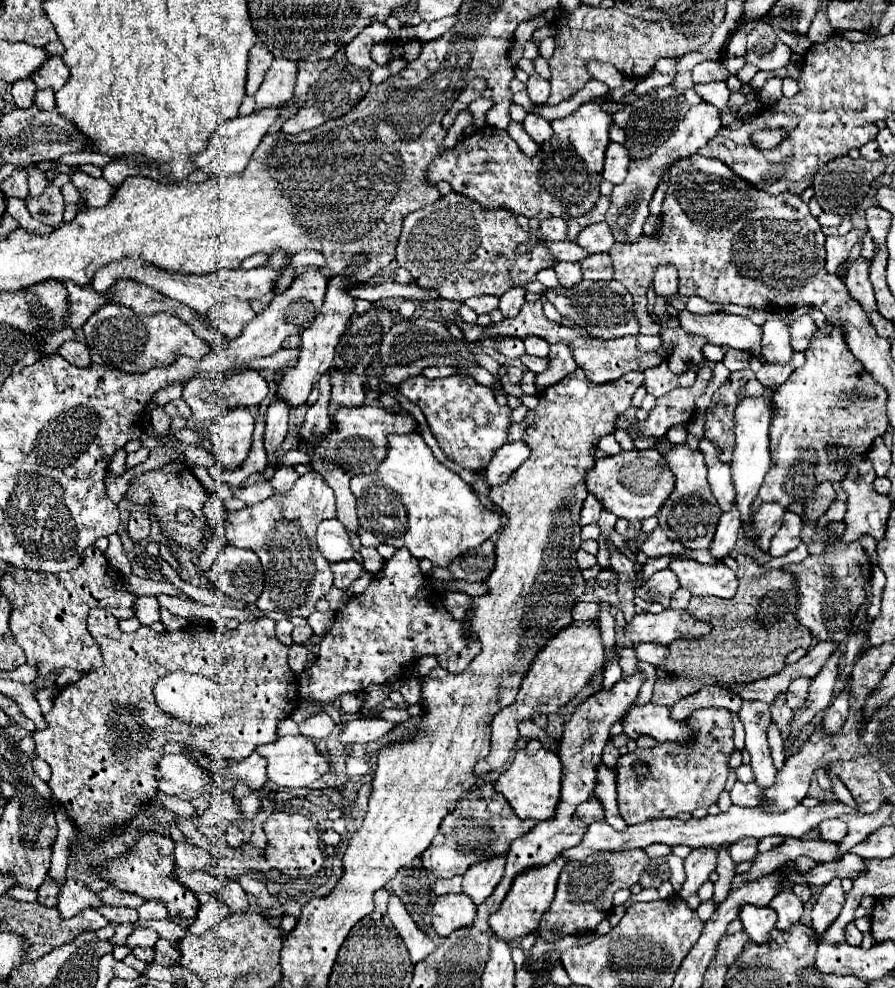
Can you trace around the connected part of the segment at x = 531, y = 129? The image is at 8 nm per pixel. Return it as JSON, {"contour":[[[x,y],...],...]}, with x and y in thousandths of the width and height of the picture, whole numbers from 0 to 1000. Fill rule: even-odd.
{"contour":[[[589,114],[587,122],[584,122],[587,133],[604,147],[607,143],[611,143],[611,139],[616,139],[616,127],[613,122],[609,122],[607,118],[602,118],[600,114]]]}

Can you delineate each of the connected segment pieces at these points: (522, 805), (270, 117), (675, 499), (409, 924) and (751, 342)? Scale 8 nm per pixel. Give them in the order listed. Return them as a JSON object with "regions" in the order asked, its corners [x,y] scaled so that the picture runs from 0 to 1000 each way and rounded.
{"regions":[[[[582,758],[575,762],[573,772],[562,780],[552,795],[553,799],[558,799],[558,803],[564,805],[564,809],[575,819],[580,829],[616,831],[620,827],[620,819],[627,805],[627,788],[629,788],[629,772],[620,762],[602,758],[598,764],[589,764]]],[[[321,104],[316,106],[305,106],[305,108],[296,108],[296,110],[287,110],[283,112],[280,116],[276,118],[263,118],[263,120],[256,120],[251,122],[245,133],[240,133],[231,145],[231,151],[222,157],[216,159],[218,167],[234,175],[234,177],[242,177],[245,173],[254,175],[254,177],[260,177],[260,175],[267,175],[274,171],[274,167],[278,165],[278,159],[280,155],[285,153],[285,149],[289,147],[289,143],[294,141],[294,137],[301,133],[301,129],[314,118],[314,112],[321,108]]],[[[756,450],[752,454],[745,456],[745,469],[750,473],[750,477],[756,483],[754,489],[754,497],[750,499],[750,503],[745,505],[745,509],[741,511],[741,515],[734,519],[736,525],[736,533],[741,537],[745,537],[747,546],[752,548],[763,548],[765,554],[770,556],[785,556],[777,546],[781,546],[781,541],[788,541],[794,533],[799,533],[799,529],[803,527],[806,521],[806,513],[799,507],[792,491],[790,491],[790,473],[785,467],[785,461],[781,456],[772,456],[768,450]]],[[[437,906],[437,910],[435,910],[432,924],[435,924],[437,934],[446,942],[446,946],[448,946],[448,950],[450,950],[450,954],[453,954],[457,967],[459,967],[459,975],[461,977],[473,973],[475,969],[479,969],[486,963],[484,952],[473,942],[466,940],[466,936],[461,934],[459,926],[455,924],[450,914],[441,906]]],[[[761,315],[761,331],[772,337],[788,341],[797,349],[810,349],[817,353],[835,355],[848,363],[850,369],[866,369],[850,357],[850,331],[826,319],[777,319]]]]}

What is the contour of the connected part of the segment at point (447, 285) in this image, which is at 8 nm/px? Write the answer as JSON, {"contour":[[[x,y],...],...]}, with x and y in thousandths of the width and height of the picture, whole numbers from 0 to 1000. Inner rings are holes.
{"contour":[[[499,195],[491,199],[486,205],[457,216],[450,222],[450,236],[444,248],[444,266],[453,270],[464,280],[464,286],[473,290],[486,290],[493,295],[493,301],[506,305],[520,305],[531,299],[555,299],[560,301],[566,293],[587,288],[598,282],[600,274],[609,270],[618,270],[622,264],[607,252],[607,246],[600,246],[596,254],[589,258],[578,256],[578,248],[591,244],[591,236],[582,232],[578,220],[569,212],[551,212],[544,214],[535,205],[517,199],[515,195]]]}

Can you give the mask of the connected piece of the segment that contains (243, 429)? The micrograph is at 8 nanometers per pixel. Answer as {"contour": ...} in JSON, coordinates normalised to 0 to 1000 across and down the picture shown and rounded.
{"contour":[[[274,410],[256,414],[256,418],[245,428],[234,430],[238,448],[236,461],[242,465],[247,475],[265,475],[274,467],[280,454],[283,430],[285,424],[280,414]]]}

